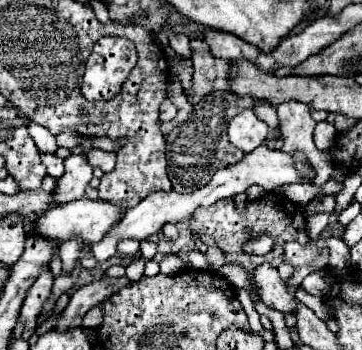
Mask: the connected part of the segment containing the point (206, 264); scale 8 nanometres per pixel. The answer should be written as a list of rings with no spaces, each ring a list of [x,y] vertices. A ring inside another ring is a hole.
[[[190,251],[188,253],[188,261],[192,263],[194,269],[206,269],[206,271],[212,271],[212,265],[206,257],[206,253],[200,253],[200,251]]]

